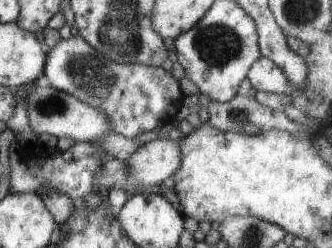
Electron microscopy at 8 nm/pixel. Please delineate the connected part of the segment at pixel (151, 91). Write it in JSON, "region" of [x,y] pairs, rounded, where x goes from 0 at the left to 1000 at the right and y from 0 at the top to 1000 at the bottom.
{"region":[[[235,141],[190,157],[142,214],[127,327],[319,452],[340,532],[386,560],[518,492],[551,435],[560,391],[545,363],[545,331],[488,270],[331,246]]]}

